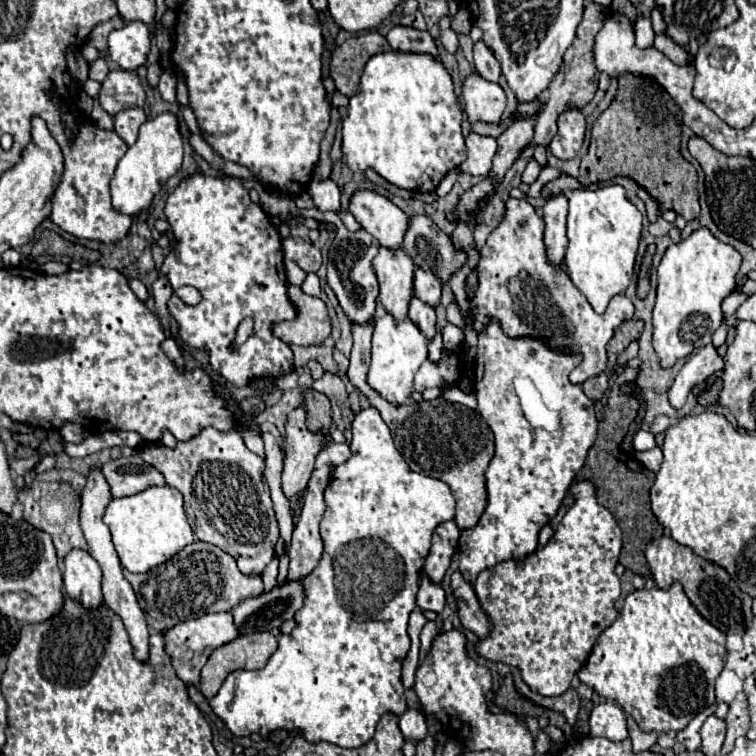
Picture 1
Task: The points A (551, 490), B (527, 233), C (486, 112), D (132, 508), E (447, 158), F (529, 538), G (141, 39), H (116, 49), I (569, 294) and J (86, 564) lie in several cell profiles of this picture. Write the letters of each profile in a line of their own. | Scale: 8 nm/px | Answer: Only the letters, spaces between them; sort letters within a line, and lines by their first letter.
A F
B I
C
D
E
G H
J

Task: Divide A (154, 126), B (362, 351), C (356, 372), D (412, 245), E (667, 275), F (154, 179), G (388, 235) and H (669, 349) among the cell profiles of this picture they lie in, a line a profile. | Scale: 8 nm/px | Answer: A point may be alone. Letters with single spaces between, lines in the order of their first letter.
A F
B C
D
E H
G

